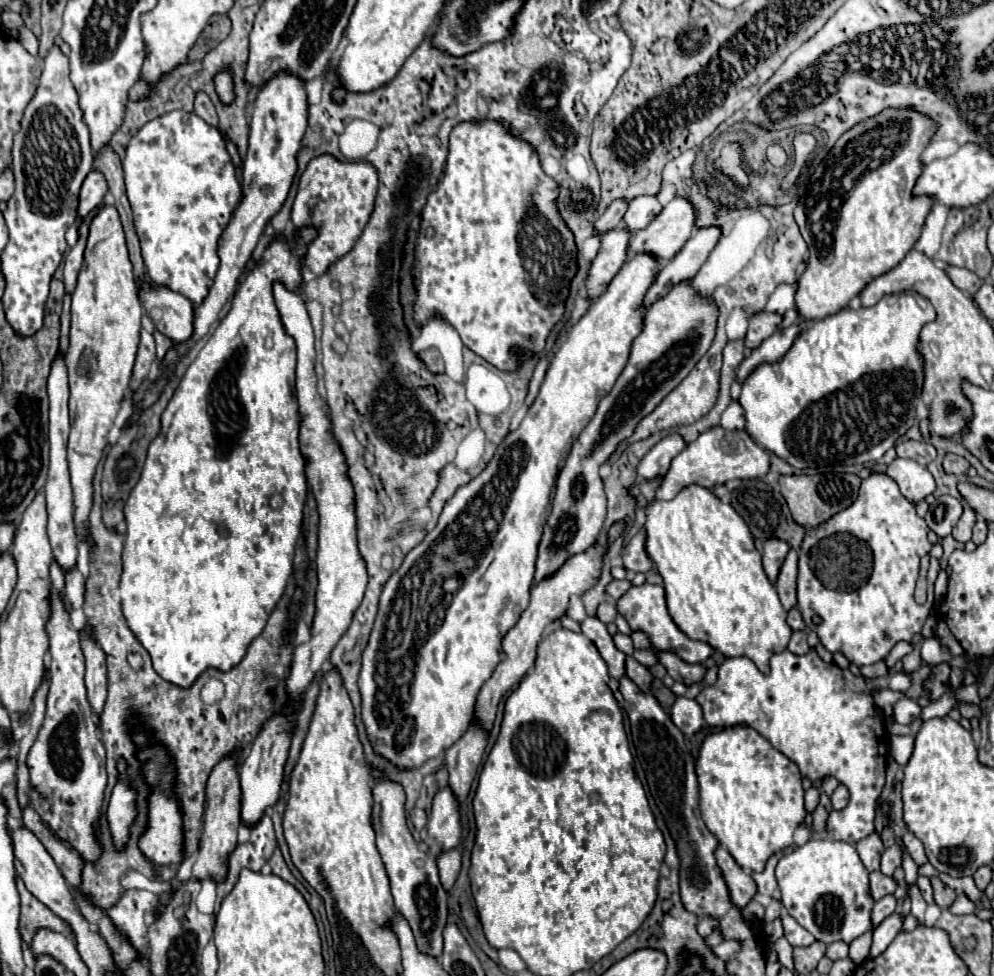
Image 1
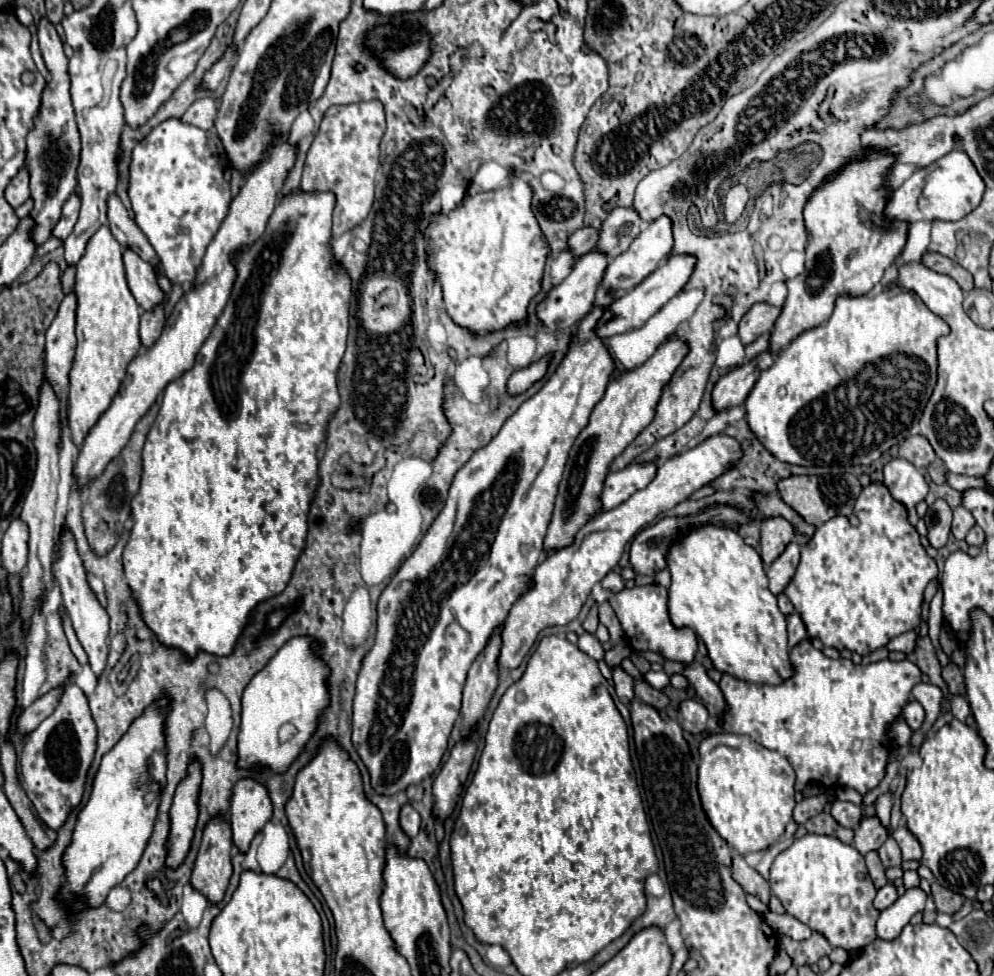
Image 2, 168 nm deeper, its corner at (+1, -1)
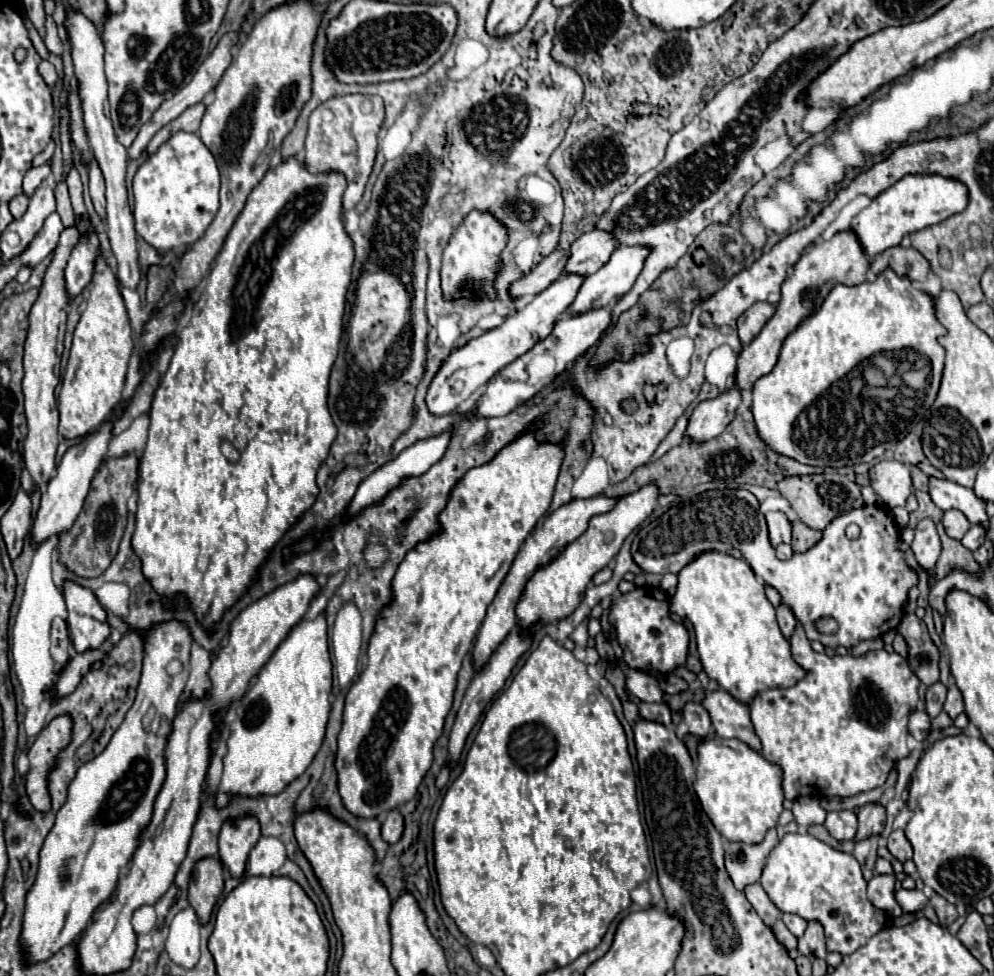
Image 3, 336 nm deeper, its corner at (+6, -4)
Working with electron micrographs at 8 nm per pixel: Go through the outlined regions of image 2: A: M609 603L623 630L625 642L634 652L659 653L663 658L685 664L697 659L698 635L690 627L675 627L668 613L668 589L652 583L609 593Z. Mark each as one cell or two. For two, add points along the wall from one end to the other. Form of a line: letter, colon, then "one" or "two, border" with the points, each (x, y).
A: one

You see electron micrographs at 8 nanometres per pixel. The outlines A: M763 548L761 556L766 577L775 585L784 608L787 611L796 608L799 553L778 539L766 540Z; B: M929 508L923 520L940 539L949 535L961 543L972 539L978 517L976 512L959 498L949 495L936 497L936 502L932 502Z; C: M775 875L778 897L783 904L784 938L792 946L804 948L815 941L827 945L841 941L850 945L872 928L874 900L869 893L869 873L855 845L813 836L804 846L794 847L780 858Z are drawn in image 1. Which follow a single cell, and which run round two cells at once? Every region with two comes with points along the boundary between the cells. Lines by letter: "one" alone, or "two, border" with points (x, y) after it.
A: two, border (790, 549), (779, 568), (775, 585)
B: two, border (964, 504), (963, 511), (953, 526), (951, 534)
C: two, border (783, 910), (789, 913), (815, 940)

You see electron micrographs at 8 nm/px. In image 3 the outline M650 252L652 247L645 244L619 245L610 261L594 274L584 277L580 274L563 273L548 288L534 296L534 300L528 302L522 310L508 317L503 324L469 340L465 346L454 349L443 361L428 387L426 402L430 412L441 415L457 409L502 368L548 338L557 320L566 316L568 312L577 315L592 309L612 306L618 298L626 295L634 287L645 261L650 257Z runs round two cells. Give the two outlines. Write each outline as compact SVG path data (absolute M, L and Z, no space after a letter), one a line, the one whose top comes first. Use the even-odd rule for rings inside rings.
M645 244L637 245L619 245L610 261L600 270L585 276L584 283L579 288L578 295L576 295L574 302L569 306L569 312L573 315L583 314L592 309L610 307L618 298L623 297L626 293L634 287L636 279L640 276L644 263L650 257L652 247Z
M563 273L548 288L534 296L534 300L528 302L522 310L508 317L503 324L485 332L480 337L469 340L465 346L454 349L443 361L428 387L426 402L430 412L441 415L457 409L480 386L484 386L495 377L502 368L548 338L557 320L568 314L569 306L574 302L584 280L585 277L580 274Z

